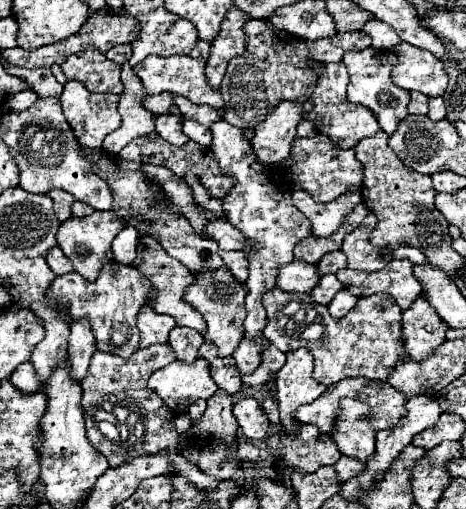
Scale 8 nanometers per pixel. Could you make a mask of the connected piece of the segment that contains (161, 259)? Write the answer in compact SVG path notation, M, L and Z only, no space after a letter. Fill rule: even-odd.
M142 235L140 237L140 243L138 243L138 257L134 261L134 267L152 281L152 285L158 289L158 297L156 297L156 303L154 303L154 311L156 313L166 313L166 315L172 315L176 325L180 327L190 327L190 329L196 329L200 333L204 333L206 329L206 321L204 317L192 307L192 305L186 305L186 301L182 301L182 293L186 293L186 289L194 283L194 273L190 273L190 269L186 269L178 259L172 259L160 245L158 241L154 241L154 237L150 235Z

